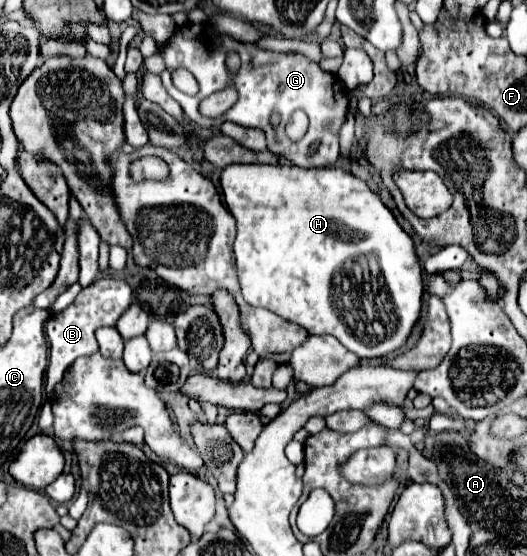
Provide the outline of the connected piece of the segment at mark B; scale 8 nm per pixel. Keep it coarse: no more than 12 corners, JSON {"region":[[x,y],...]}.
{"region":[[117,277],[85,287],[47,319],[51,393],[65,369],[97,353],[95,331],[131,305]]}

